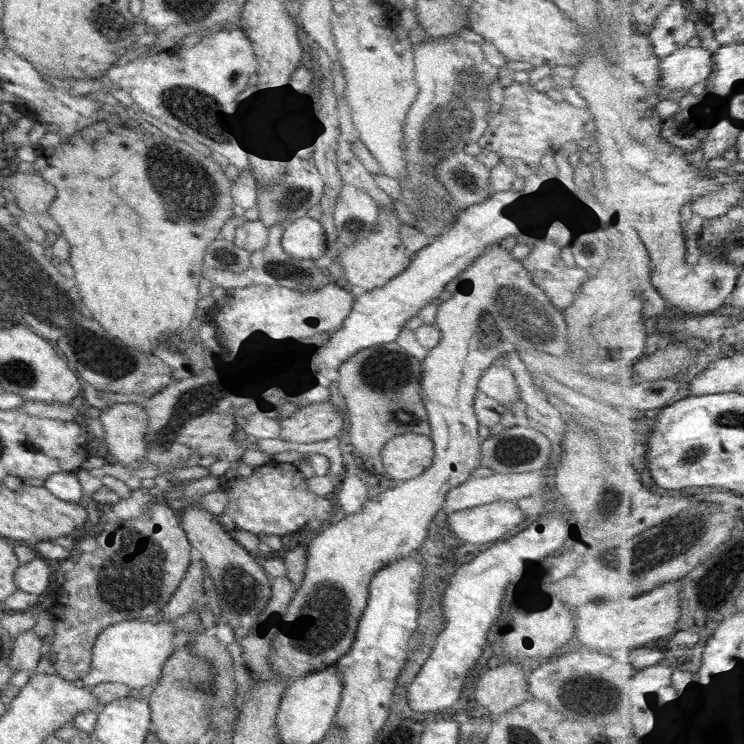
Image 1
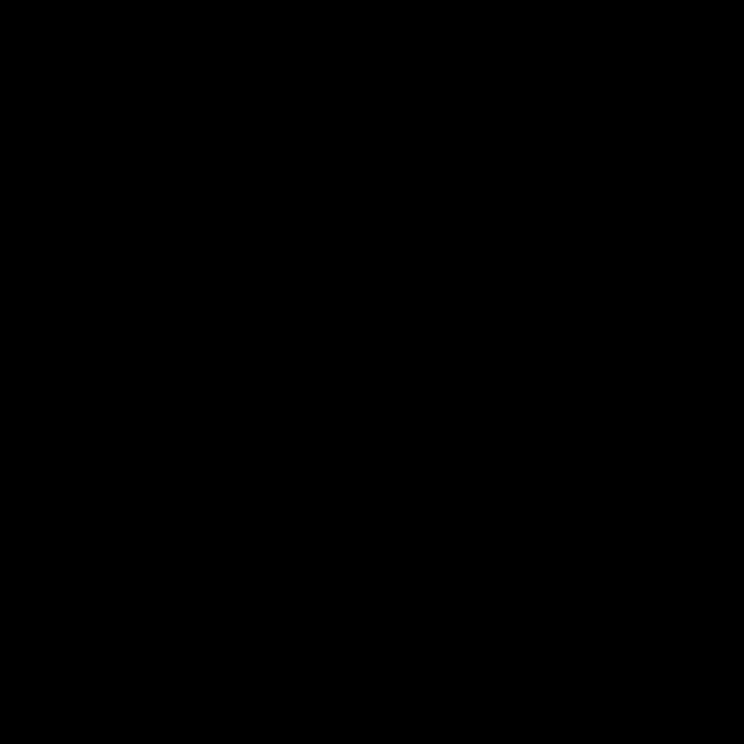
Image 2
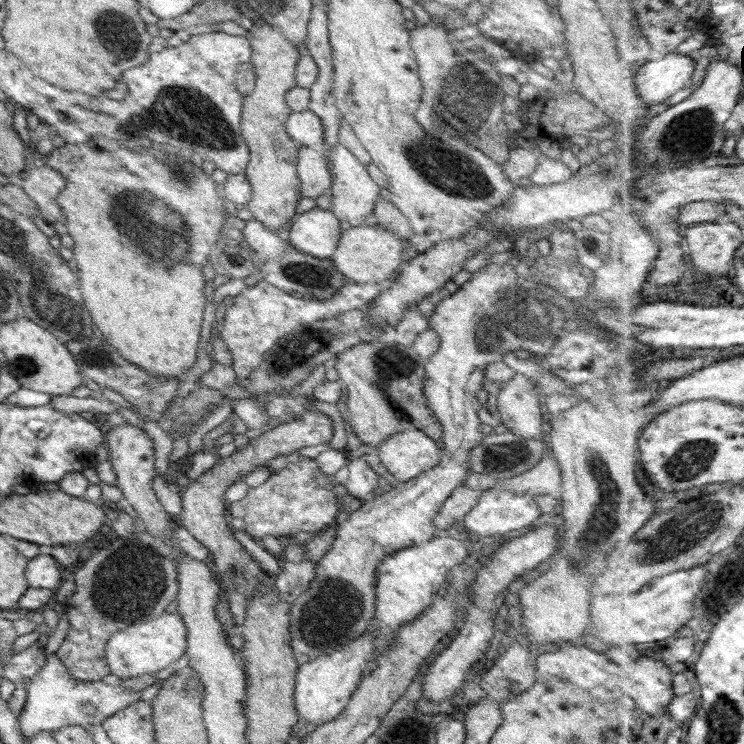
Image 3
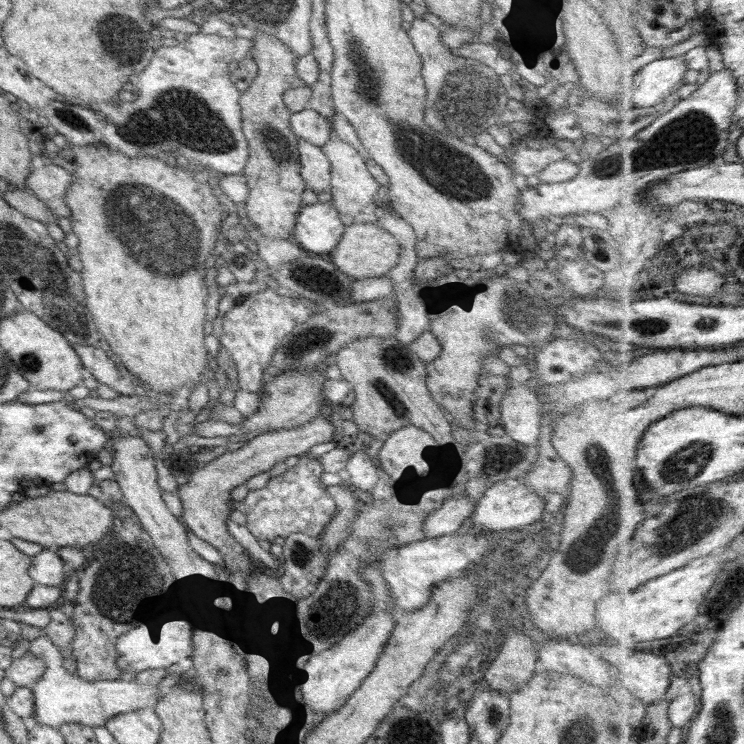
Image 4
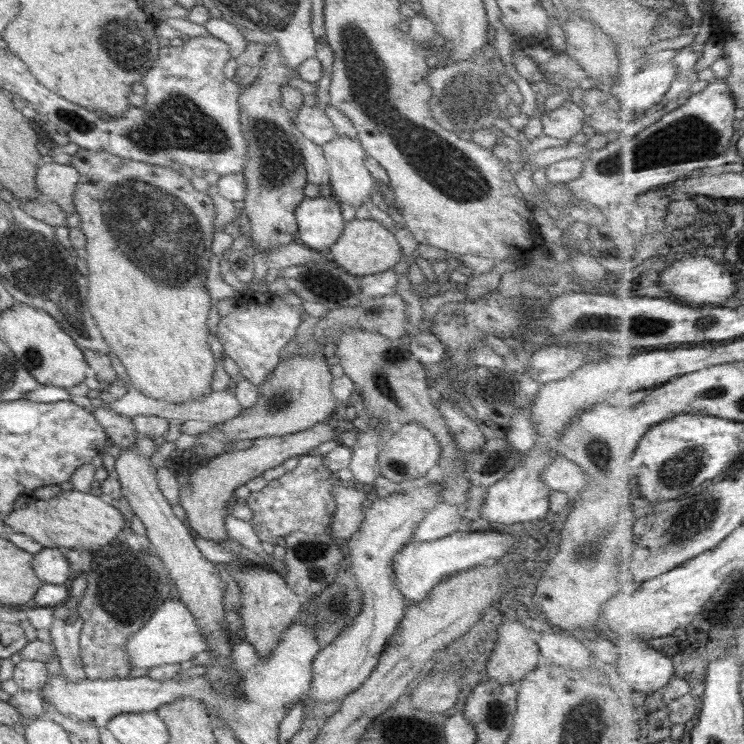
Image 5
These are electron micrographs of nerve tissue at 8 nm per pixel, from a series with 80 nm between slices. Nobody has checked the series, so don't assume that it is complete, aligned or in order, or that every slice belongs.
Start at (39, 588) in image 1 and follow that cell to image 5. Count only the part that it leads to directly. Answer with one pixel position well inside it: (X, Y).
(51, 566)

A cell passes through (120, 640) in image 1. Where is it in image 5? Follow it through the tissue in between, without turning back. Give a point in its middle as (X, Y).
(170, 637)

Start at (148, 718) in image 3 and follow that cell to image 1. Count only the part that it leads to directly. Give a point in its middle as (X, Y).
(121, 726)

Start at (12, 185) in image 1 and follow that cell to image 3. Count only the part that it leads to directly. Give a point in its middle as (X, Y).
(42, 185)

